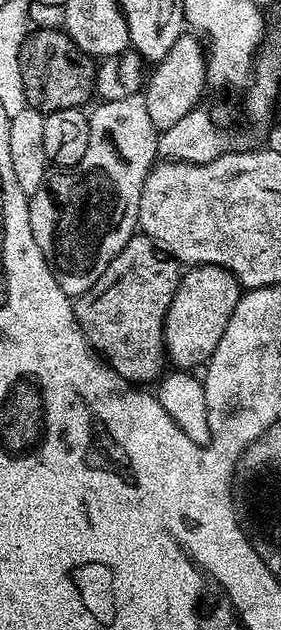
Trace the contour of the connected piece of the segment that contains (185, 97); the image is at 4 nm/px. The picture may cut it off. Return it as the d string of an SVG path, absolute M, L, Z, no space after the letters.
M192 33L180 35L162 62L153 66L142 93L156 130L173 128L186 113L195 110L207 85L207 54L203 42Z

